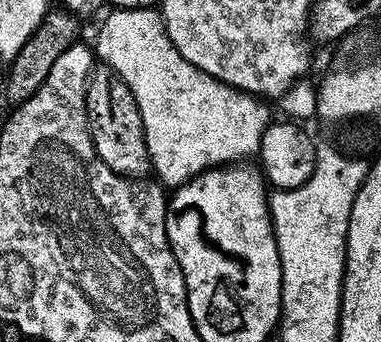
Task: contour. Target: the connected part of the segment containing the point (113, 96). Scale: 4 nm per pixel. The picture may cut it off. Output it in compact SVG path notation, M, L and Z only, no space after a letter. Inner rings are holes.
M95 66L90 73L86 86L86 120L90 126L92 145L108 169L127 177L142 177L145 171L151 170L140 109L126 82L108 66Z

